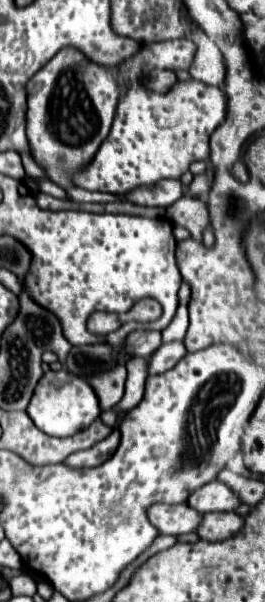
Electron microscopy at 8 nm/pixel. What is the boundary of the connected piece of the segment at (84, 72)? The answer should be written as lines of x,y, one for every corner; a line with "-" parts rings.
191,40
143,44
141,50
123,64
105,68
89,60
77,48
59,50
27,84
27,140
37,166
63,190
73,188
73,176
93,160
101,142
109,134
125,86
141,82
143,76
155,68
173,72
189,70
195,52
197,46

